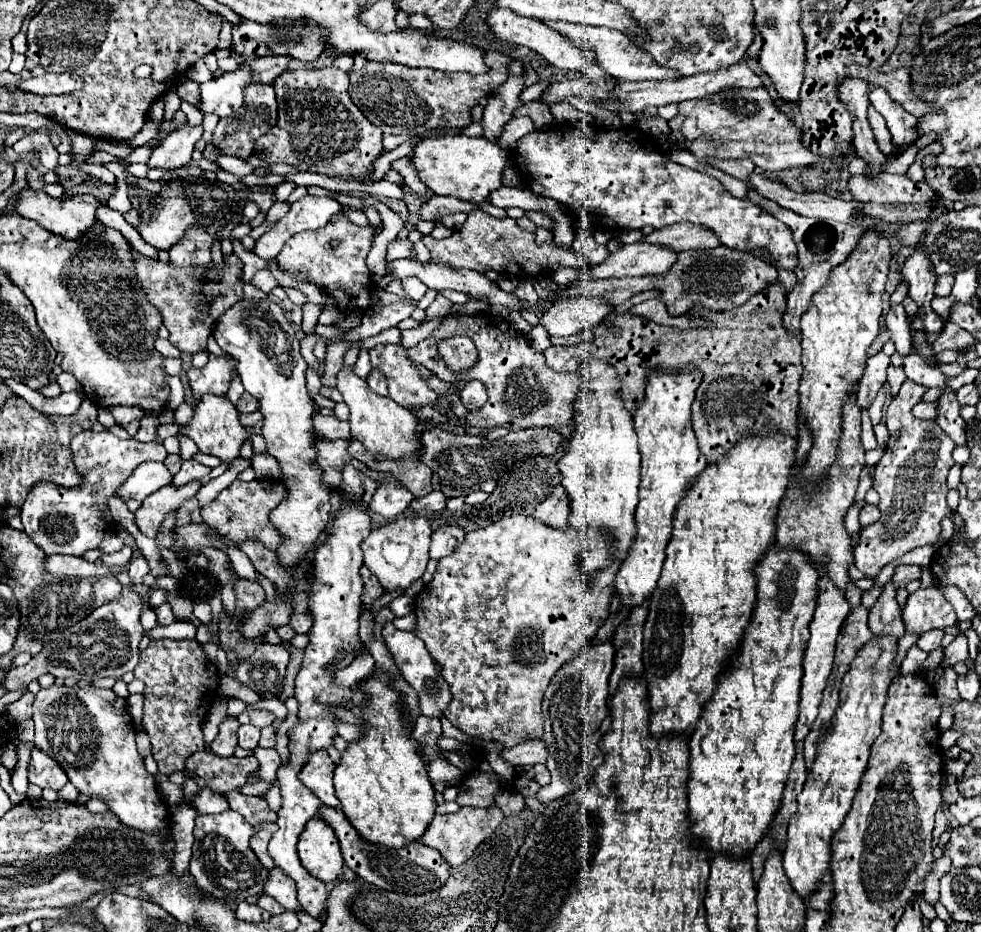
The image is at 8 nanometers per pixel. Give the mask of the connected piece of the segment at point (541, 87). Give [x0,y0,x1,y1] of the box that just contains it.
[520,81,549,104]

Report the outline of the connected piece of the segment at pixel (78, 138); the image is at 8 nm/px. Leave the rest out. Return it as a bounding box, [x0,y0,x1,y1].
[68,131,94,163]

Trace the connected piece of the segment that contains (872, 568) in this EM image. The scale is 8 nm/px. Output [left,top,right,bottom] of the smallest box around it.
[854,379,956,579]

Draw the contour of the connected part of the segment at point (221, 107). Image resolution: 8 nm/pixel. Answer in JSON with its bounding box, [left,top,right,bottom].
[200,65,252,117]

